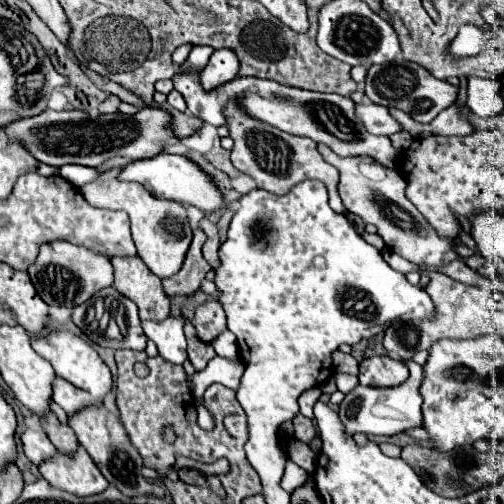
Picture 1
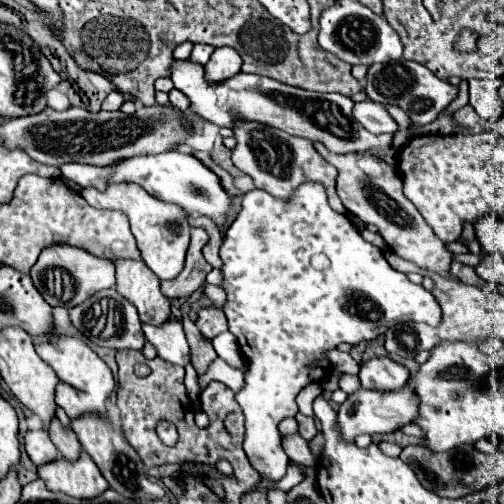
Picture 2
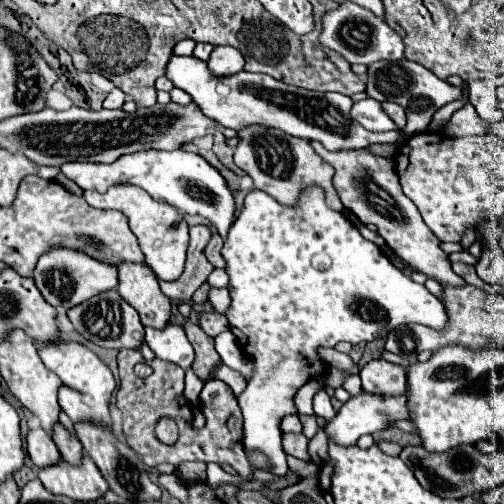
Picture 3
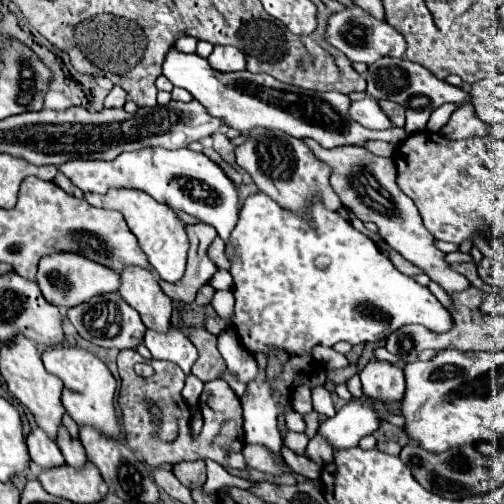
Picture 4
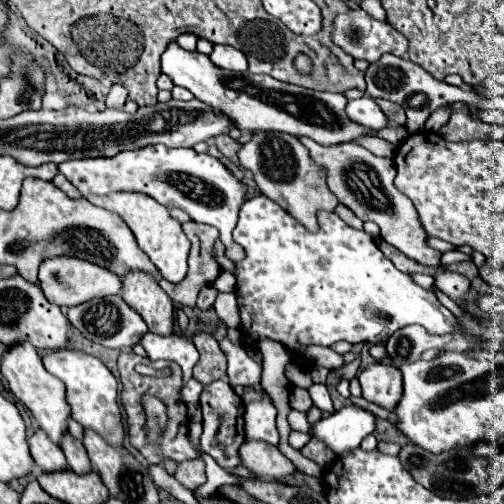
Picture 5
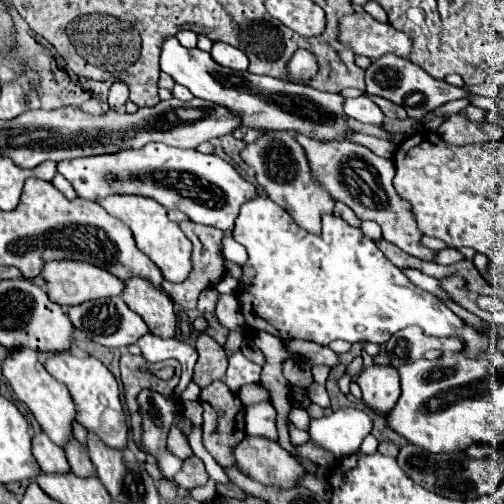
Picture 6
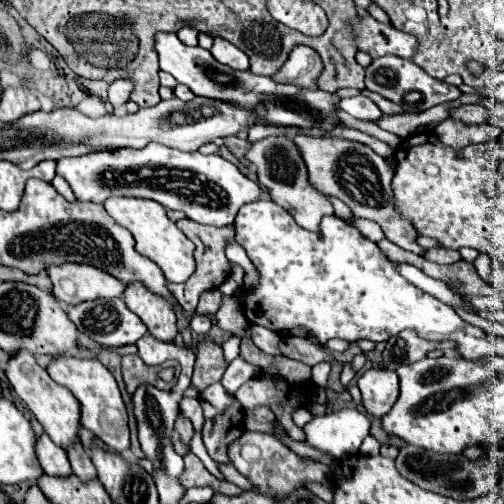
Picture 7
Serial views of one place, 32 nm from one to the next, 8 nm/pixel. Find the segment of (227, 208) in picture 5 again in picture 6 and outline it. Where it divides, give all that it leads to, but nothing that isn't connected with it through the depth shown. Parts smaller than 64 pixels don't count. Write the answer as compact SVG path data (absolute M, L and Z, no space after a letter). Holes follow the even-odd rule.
M146 144L140 150L120 150L116 154L98 154L98 156L86 156L86 158L74 158L74 160L62 160L58 162L58 172L72 184L78 198L84 200L104 200L110 194L134 194L134 196L146 196L156 202L160 202L168 210L182 210L192 222L216 226L224 232L232 232L234 220L238 216L238 210L244 202L254 200L258 196L258 188L244 180L238 170L224 162L220 156L214 154L200 154L198 150L180 150L170 148L164 144Z

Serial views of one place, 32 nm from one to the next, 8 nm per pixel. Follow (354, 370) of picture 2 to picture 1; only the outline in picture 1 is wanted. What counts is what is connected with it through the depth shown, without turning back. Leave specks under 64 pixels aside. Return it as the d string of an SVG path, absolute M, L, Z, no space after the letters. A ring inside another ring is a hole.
M340 350L332 352L332 362L334 362L336 372L348 372L348 374L356 374L358 372L358 362L350 354L344 354Z

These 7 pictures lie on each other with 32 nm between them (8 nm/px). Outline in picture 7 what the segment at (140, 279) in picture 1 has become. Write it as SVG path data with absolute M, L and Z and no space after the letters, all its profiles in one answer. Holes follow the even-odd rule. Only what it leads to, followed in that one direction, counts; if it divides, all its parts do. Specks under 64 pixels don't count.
M142 284L126 286L122 298L126 306L144 322L150 336L162 342L172 342L176 338L176 314L164 298L148 292Z

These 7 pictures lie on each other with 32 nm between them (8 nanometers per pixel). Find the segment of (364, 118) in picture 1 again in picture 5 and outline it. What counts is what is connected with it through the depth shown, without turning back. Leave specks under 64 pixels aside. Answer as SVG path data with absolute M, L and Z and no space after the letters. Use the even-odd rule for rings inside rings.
M370 96L348 100L346 114L348 114L350 120L354 120L362 126L374 128L374 130L382 130L382 128L388 126L388 120L386 120L384 112L378 108L378 104Z

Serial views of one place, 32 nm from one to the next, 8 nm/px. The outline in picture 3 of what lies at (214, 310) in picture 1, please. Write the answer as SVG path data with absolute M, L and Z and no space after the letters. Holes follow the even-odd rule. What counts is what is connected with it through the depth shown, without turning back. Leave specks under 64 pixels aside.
M204 312L200 318L200 328L208 334L208 336L218 336L220 332L228 330L228 320L226 316L218 314L218 312Z

